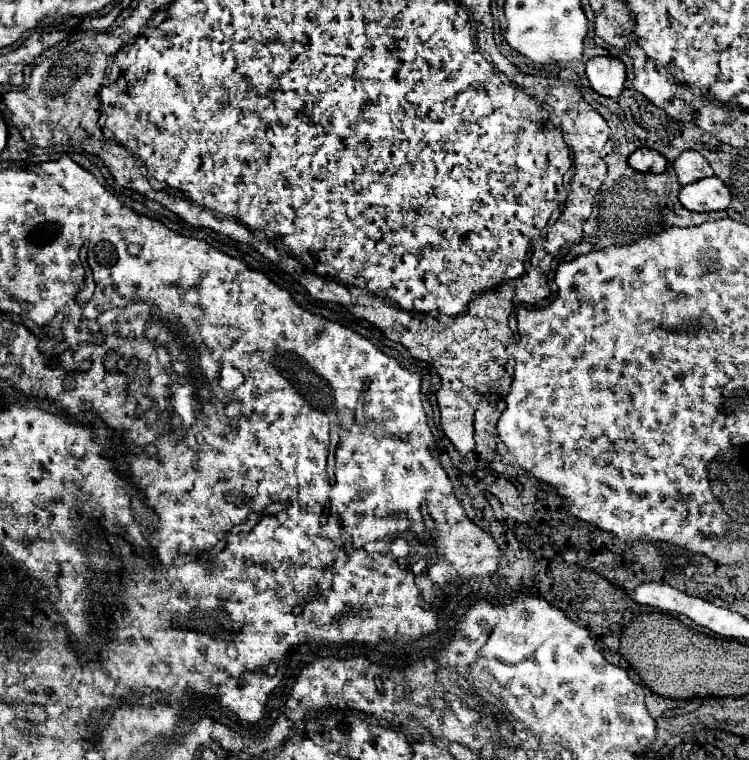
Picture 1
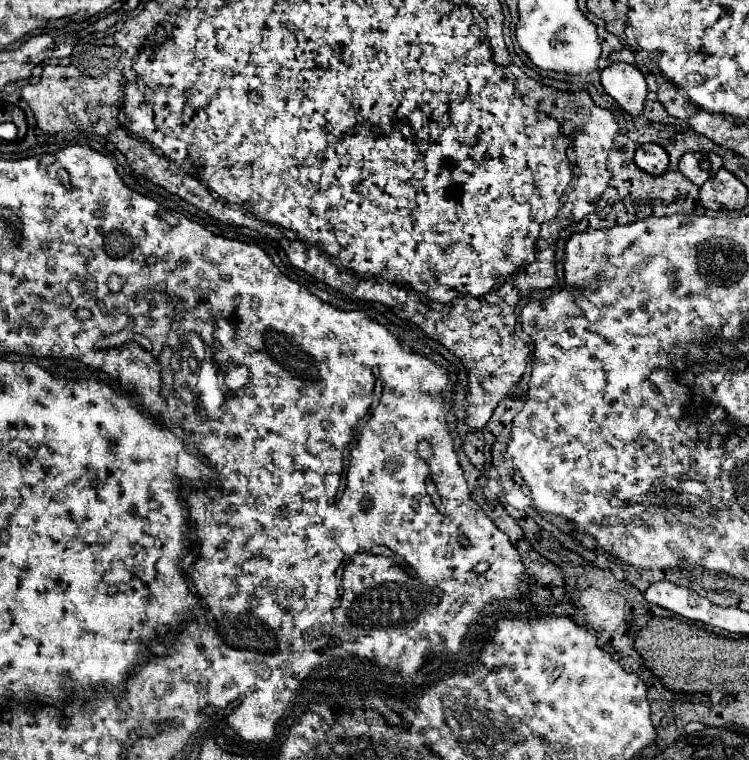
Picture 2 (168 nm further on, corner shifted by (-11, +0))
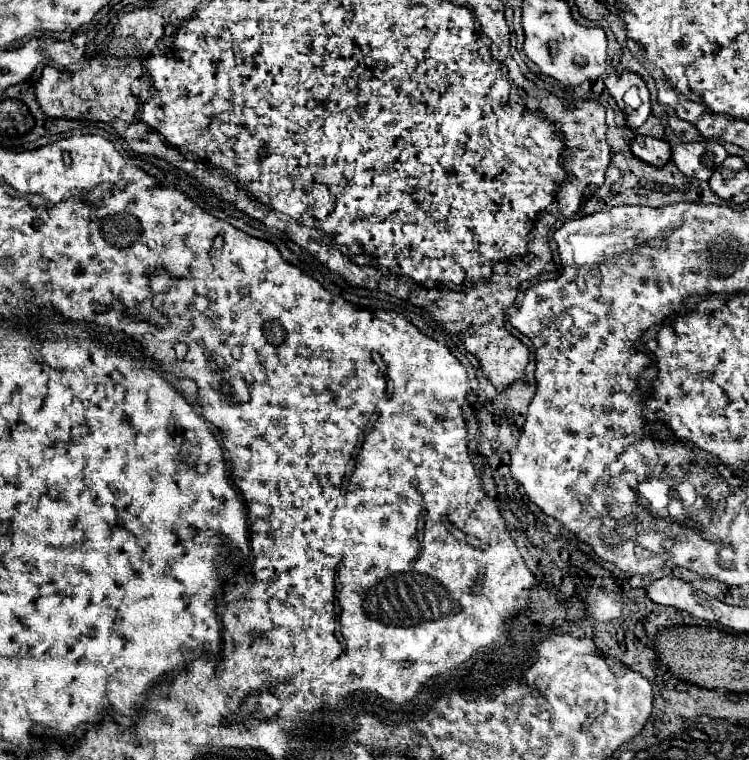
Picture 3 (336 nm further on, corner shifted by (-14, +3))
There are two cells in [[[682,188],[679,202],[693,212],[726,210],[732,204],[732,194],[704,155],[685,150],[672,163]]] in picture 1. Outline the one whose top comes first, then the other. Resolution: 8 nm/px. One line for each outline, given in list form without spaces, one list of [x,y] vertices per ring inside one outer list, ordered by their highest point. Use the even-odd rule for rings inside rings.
[[[685,150],[672,163],[678,183],[681,186],[690,185],[705,177],[716,176],[708,160],[697,151]]]
[[[711,176],[684,185],[679,202],[693,212],[726,210],[732,204],[732,194],[719,177]]]

